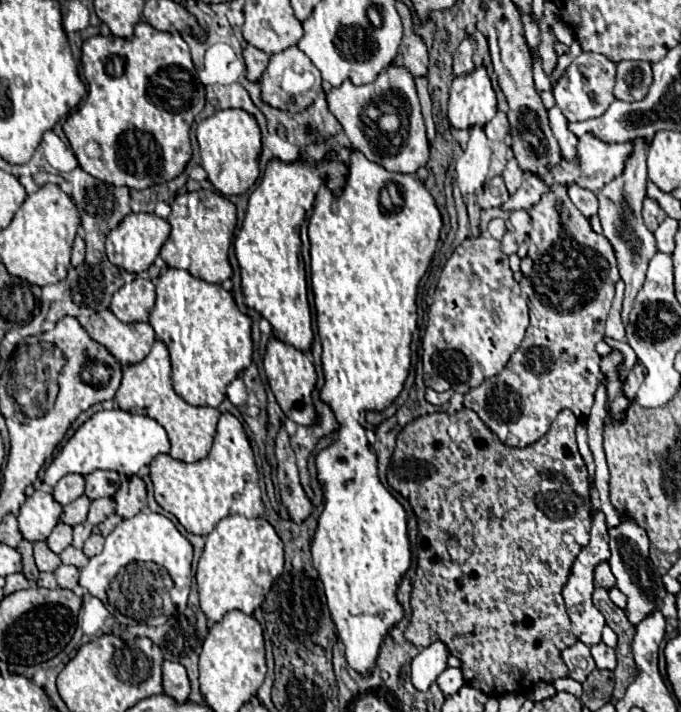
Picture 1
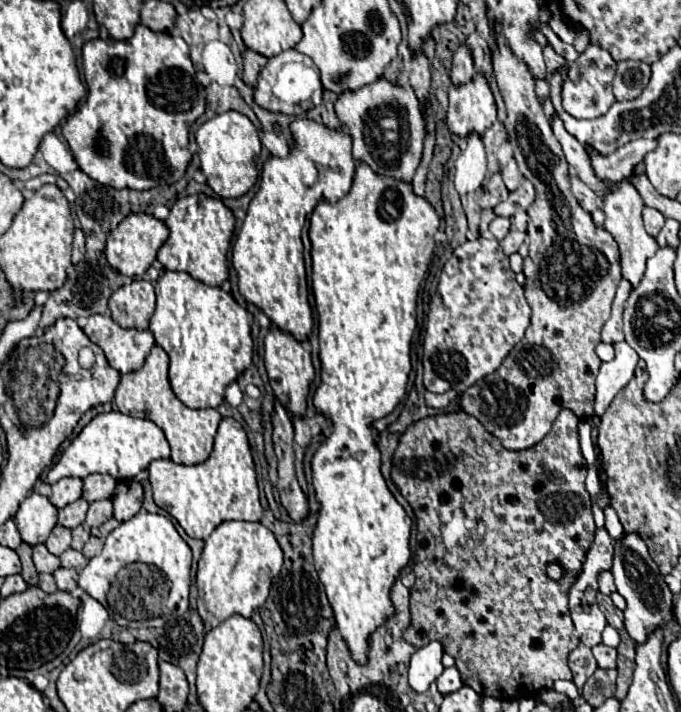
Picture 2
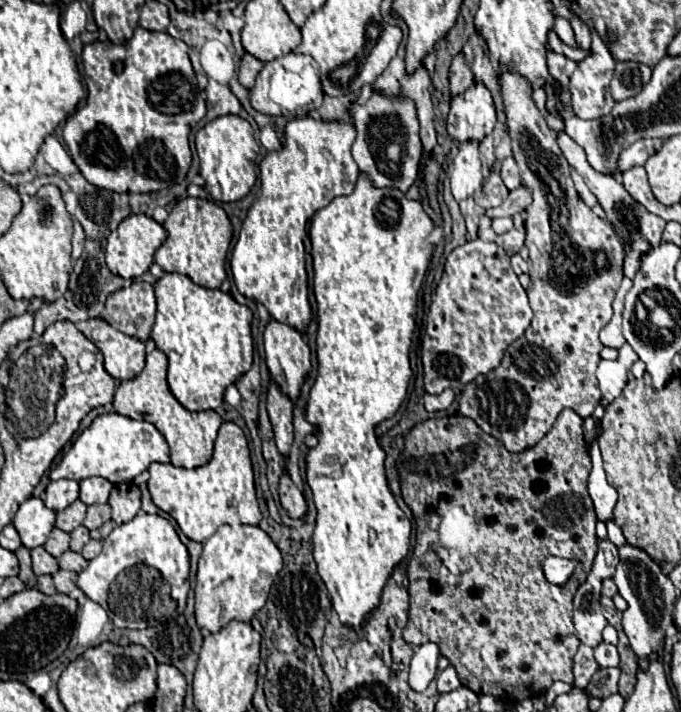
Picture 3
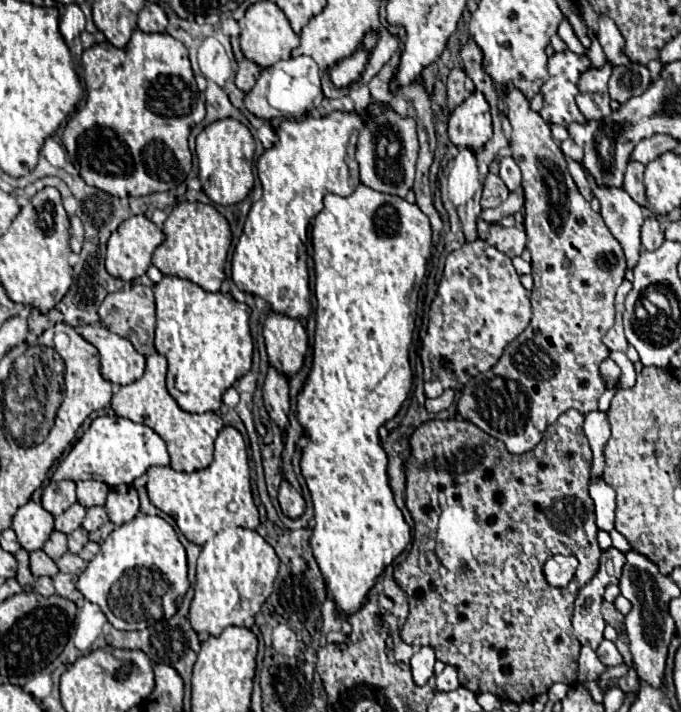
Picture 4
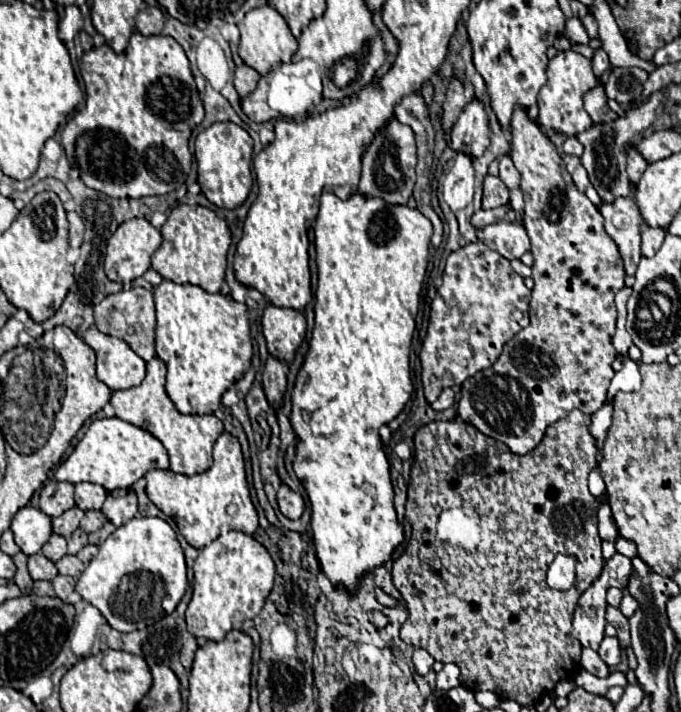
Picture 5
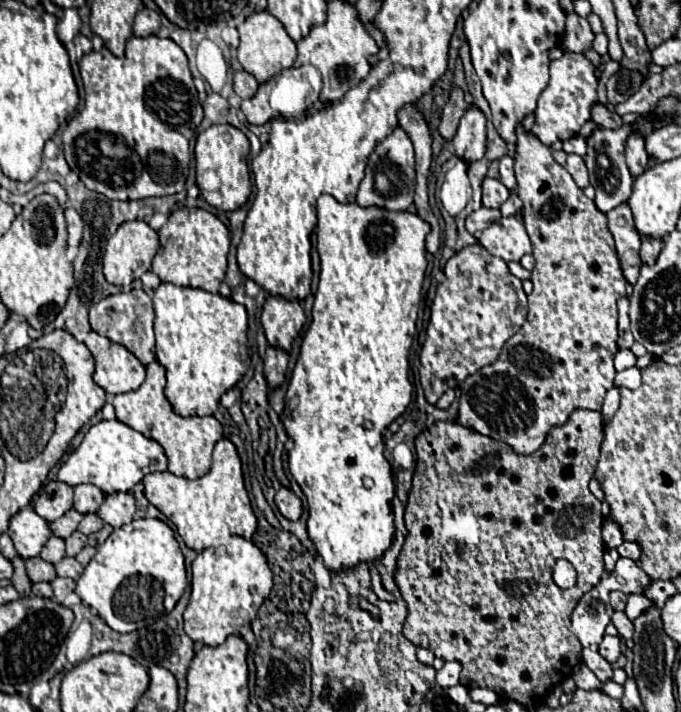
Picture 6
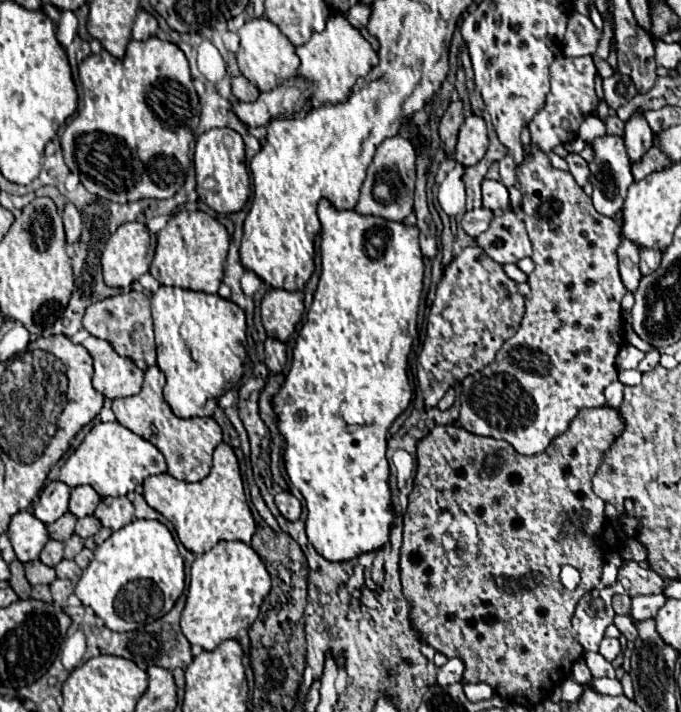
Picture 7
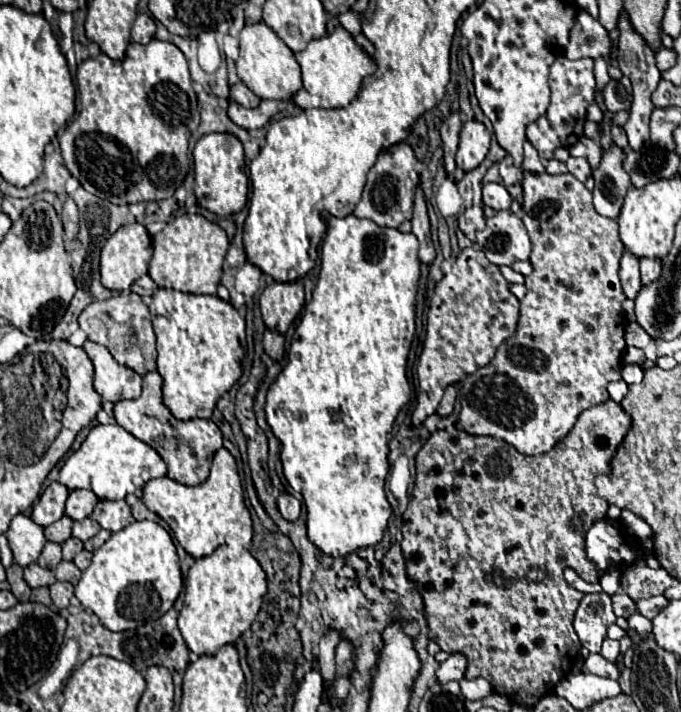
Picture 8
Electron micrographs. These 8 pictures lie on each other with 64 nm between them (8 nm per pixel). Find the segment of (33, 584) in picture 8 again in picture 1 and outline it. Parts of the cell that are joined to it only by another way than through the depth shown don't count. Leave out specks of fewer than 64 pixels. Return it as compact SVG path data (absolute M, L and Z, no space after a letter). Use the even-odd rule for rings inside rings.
M34 542L34 558L40 572L54 572L60 566L60 556L54 554L46 542Z

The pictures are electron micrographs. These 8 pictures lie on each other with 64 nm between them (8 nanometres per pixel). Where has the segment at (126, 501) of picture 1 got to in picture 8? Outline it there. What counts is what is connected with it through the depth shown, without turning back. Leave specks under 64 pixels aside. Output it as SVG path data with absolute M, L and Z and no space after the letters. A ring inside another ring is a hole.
M100 500L92 512L92 518L110 532L120 532L130 520L130 506L124 500Z

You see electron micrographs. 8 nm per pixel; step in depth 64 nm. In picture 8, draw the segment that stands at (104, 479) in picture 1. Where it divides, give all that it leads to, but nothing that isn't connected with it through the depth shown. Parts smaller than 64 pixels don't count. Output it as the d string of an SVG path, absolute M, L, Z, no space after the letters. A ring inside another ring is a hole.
M72 490L66 500L66 516L72 520L84 520L98 504L98 496L92 490Z

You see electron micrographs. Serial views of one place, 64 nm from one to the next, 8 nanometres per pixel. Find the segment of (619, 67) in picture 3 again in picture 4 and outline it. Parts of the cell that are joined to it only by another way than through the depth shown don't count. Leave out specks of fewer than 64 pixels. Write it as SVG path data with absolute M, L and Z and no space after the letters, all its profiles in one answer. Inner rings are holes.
M642 64L614 66L610 82L608 82L608 92L610 92L612 100L624 104L630 98L642 94L650 82L652 82L650 72Z

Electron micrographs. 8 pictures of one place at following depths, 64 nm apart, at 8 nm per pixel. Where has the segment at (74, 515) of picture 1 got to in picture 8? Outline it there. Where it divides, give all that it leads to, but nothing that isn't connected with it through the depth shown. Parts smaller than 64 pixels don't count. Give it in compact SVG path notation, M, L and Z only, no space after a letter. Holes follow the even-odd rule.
M62 516L58 522L54 522L54 524L50 524L50 526L44 528L46 538L48 538L50 542L56 542L56 544L66 542L66 540L72 536L70 532L72 532L72 520L70 520L68 516Z

